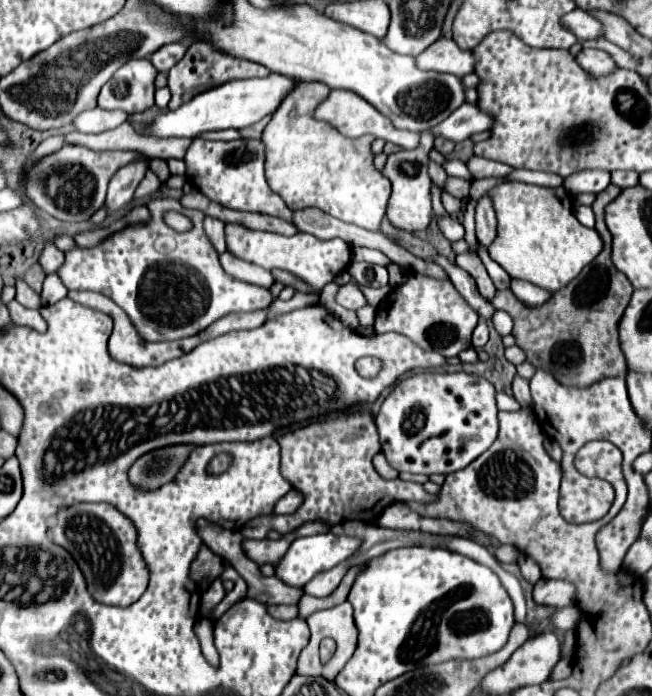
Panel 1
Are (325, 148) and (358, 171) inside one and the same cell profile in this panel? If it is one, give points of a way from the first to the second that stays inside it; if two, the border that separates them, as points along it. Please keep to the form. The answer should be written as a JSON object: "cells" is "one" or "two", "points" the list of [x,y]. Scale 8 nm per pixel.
{"cells":"one","points":[[342,160]]}

